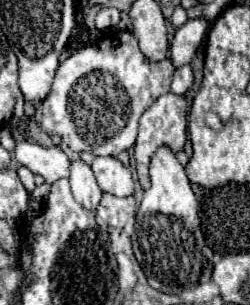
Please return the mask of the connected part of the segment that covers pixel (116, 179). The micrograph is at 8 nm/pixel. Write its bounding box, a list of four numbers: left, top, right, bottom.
[92,157,134,197]

